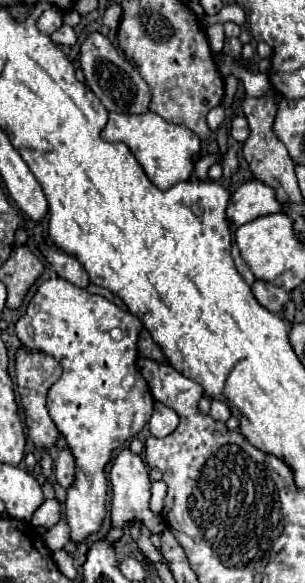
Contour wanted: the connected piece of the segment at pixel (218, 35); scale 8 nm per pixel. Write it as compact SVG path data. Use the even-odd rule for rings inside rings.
M215 24L213 28L207 28L207 38L209 38L209 42L211 42L213 52L219 52L219 50L223 48L223 40L225 40L223 26L221 26L221 24Z

